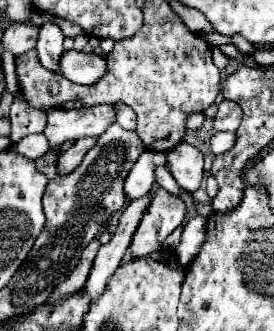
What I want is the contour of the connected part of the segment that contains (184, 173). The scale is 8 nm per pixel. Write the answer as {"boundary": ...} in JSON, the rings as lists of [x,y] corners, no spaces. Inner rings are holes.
{"boundary":[[[182,141],[174,149],[166,151],[166,159],[170,163],[170,173],[174,175],[178,185],[184,191],[194,193],[202,183],[202,163],[204,163],[202,153],[196,147]]]}

